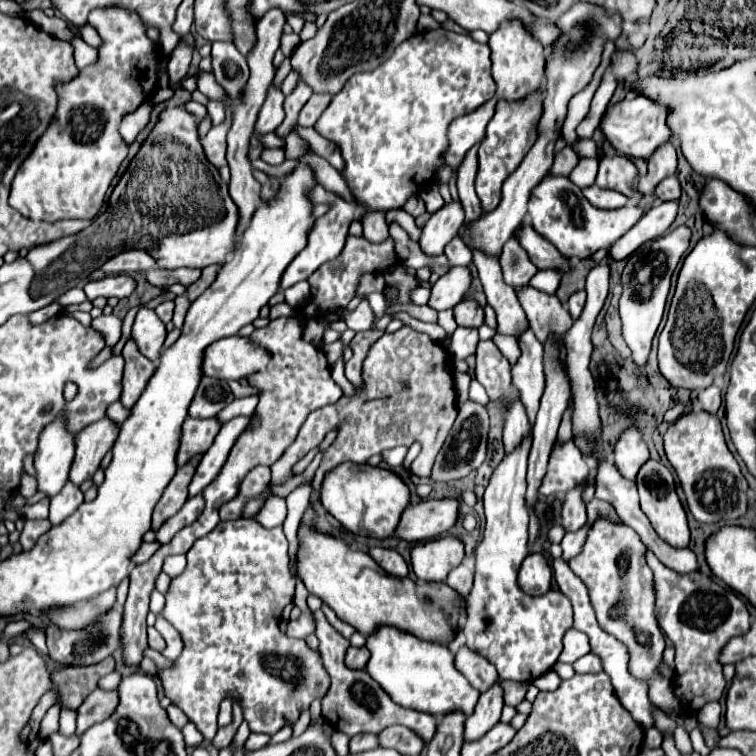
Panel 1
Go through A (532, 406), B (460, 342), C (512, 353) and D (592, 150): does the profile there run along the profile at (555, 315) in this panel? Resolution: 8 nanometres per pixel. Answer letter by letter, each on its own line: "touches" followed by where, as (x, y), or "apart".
A: touches (535, 335)
B: apart
C: apart
D: apart

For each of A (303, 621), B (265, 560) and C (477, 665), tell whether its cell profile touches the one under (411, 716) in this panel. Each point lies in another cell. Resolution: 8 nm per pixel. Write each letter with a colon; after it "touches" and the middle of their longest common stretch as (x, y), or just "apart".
A: touches (313, 622)
B: touches (326, 671)
C: apart

